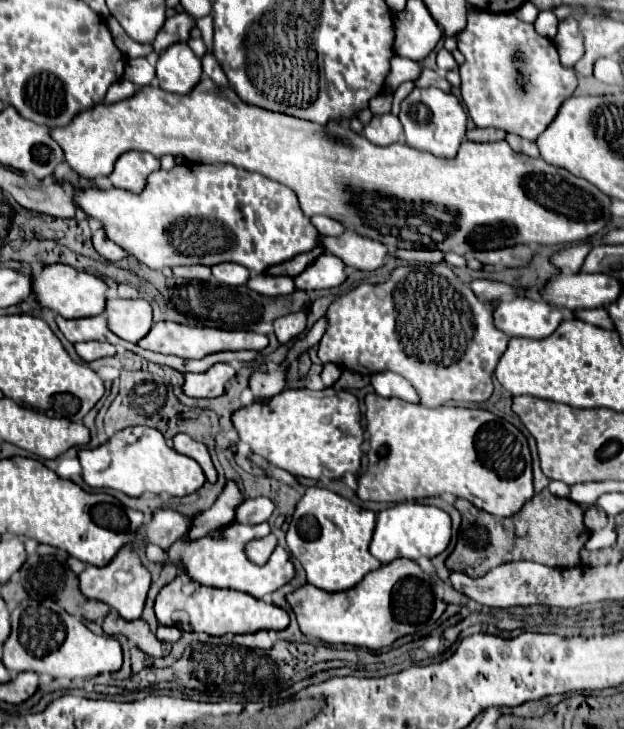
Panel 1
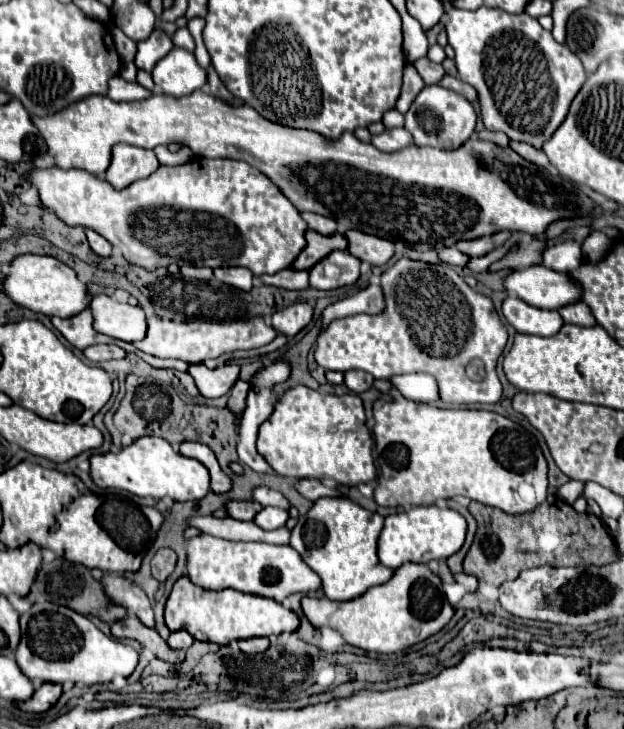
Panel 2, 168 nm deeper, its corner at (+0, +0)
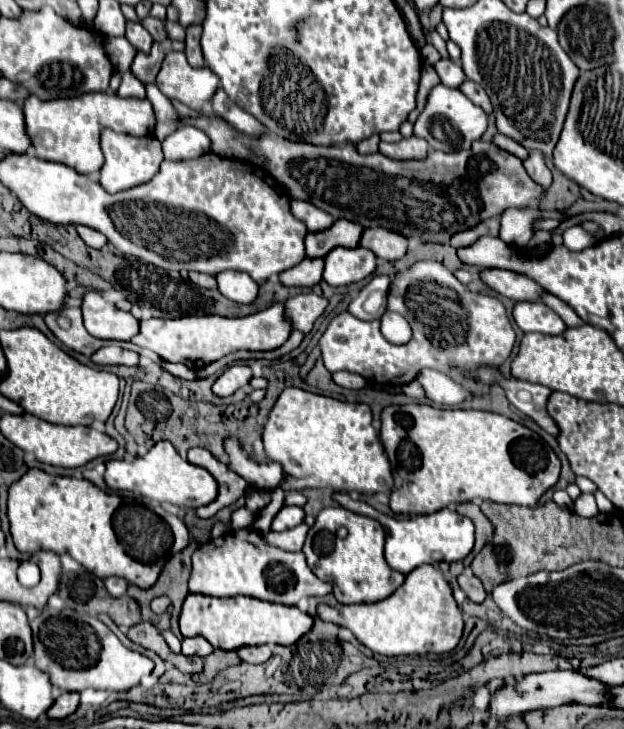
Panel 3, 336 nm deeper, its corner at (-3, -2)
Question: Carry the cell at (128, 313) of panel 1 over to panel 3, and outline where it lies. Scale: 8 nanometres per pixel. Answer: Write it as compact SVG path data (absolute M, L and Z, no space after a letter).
M89 291L83 297L81 309L85 319L85 329L93 337L131 341L131 337L139 333L139 321L131 313L121 311L113 303L105 301L99 291Z

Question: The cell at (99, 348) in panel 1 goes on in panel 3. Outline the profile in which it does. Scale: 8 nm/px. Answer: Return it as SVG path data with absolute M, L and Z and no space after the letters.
M103 347L91 355L91 361L97 365L137 365L139 355L119 347Z

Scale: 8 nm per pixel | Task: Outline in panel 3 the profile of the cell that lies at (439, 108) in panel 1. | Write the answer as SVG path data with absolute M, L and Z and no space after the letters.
M441 83L431 89L427 97L427 105L415 121L415 135L425 139L431 149L445 153L469 149L475 139L481 139L485 129L487 129L485 111L479 105L471 103L459 89L451 89Z

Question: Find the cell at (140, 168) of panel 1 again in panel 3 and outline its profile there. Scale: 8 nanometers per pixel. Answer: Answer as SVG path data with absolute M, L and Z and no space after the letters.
M107 129L103 131L103 137L101 137L101 149L105 155L105 165L101 169L99 183L103 185L107 193L119 193L119 191L137 187L139 183L149 181L159 171L159 165L163 161L161 143L153 135L139 139L139 137L131 137L123 133L113 133Z

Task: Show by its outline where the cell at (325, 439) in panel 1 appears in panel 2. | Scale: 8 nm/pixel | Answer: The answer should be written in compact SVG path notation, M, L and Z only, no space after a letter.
M298 385L288 389L276 403L274 413L260 425L258 433L258 453L268 461L268 465L284 477L290 479L324 479L330 477L340 485L360 485L376 479L376 467L372 459L372 437L366 427L366 415L362 399L354 393L350 395L320 395L318 391Z

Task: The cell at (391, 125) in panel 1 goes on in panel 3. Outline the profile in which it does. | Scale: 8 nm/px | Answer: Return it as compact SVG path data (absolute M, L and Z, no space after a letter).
M407 137L401 139L399 143L379 143L379 151L391 159L423 159L429 151L427 141L423 141L421 137Z

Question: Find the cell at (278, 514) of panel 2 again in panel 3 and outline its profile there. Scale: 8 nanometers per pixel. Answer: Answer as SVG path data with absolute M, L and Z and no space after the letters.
M285 505L285 507L275 515L275 519L273 519L273 523L271 523L271 529L273 529L273 531L285 531L285 529L297 527L299 523L303 523L303 517L305 517L305 513L303 513L301 507L287 507L287 505Z

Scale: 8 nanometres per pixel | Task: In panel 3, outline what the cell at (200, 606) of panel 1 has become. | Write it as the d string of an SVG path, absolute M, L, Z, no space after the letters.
M189 593L185 597L181 615L179 615L179 629L183 637L205 637L213 647L219 649L239 649L245 645L263 645L263 643L277 643L277 645L293 645L309 627L313 619L307 613L301 613L297 607L287 607L279 603L261 601L255 597L207 597Z

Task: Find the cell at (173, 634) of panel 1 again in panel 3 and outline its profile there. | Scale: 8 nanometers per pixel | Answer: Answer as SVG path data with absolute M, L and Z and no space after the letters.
M187 637L187 639L183 639L181 641L181 653L183 655L199 655L199 657L207 657L211 651L213 651L213 647L209 645L209 641L205 639L205 637Z

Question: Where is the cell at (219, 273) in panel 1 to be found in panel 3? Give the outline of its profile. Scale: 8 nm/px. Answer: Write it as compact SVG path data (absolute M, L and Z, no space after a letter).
M223 271L217 275L219 291L237 303L253 303L257 297L257 283L243 271Z

